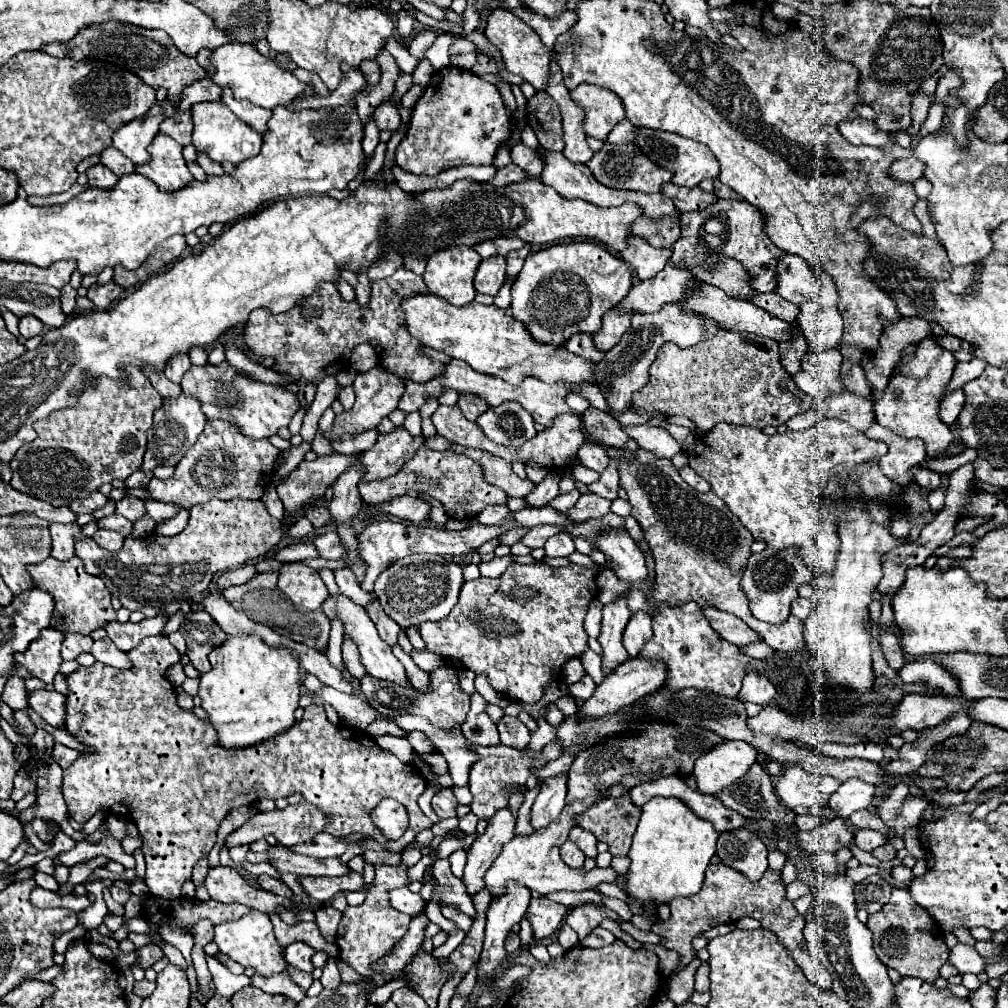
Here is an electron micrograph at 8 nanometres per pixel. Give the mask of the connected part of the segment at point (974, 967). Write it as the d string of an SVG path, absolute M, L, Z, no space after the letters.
M958 942L954 948L950 948L948 964L952 964L960 974L980 974L984 972L984 958L976 952L974 946Z

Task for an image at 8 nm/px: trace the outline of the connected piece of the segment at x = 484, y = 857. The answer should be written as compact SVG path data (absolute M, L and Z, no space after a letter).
M506 806L492 816L486 832L482 836L478 836L472 842L472 846L468 848L468 862L466 862L462 880L464 880L470 896L474 896L476 892L482 890L484 872L500 854L504 842L510 842L516 836L514 828L516 828L516 816Z

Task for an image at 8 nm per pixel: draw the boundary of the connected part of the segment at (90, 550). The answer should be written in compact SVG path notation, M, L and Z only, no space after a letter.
M212 498L212 502L198 504L190 508L190 520L188 526L176 534L176 536L160 536L160 534L146 534L142 538L124 538L124 546L116 552L104 552L92 538L84 538L82 534L76 534L76 556L84 560L84 568L88 574L94 574L104 580L110 594L118 596L122 606L128 610L140 610L144 616L158 614L166 610L168 614L174 614L180 610L182 600L180 598L194 598L200 594L212 580L214 572L222 570L234 570L246 562L252 562L266 552L270 552L282 538L282 522L272 518L264 506L262 500L218 500Z

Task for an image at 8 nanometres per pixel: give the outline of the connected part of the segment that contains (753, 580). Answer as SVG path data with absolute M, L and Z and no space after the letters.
M790 546L786 550L766 548L758 554L752 554L742 576L742 588L748 594L752 614L758 620L770 624L780 624L790 616L790 602L798 598L798 586L806 582L812 582L812 572L804 566L800 554L796 552L796 546Z

